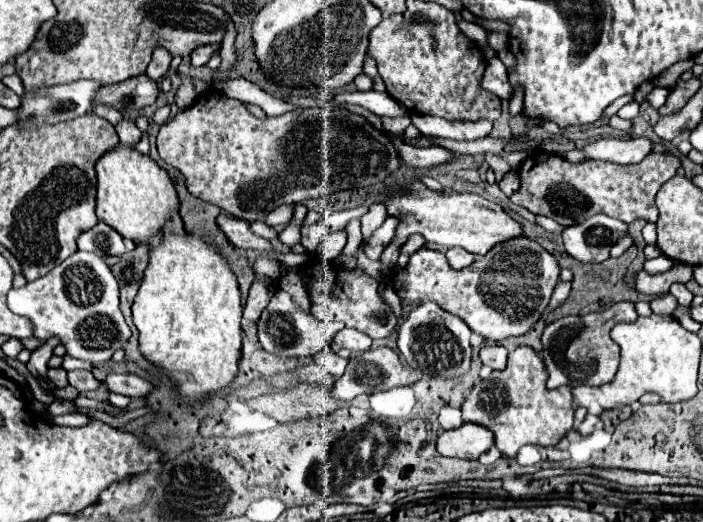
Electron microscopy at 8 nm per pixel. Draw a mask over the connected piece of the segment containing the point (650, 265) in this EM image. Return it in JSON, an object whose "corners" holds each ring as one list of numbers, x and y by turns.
{"corners":[[660,256,660,258,654,258,654,260,646,260,644,262,644,270,648,274,660,274,660,272,666,272,672,268,672,262,666,258,666,256]]}

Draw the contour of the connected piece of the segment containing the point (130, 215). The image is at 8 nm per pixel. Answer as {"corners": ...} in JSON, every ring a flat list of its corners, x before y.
{"corners":[[122,146,108,150,96,162,98,194,96,214,102,222,120,232,132,242,150,242,170,222,172,208,178,208,178,196,166,170,162,170,150,156,140,154,136,148]]}

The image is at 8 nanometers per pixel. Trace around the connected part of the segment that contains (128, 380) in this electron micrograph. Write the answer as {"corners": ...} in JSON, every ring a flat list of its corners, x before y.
{"corners":[[110,374,104,382,110,392,118,392,130,398,148,396,154,390,154,384,150,380,140,378,136,374]]}

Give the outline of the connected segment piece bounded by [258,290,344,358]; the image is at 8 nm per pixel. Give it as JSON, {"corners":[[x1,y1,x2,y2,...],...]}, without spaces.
{"corners":[[278,290,272,302,264,308,258,320,258,338,264,350,284,356,284,358,298,358,298,356,314,356,324,350,336,332,340,332,344,324,340,322,320,322,310,312,304,312,288,292]]}

